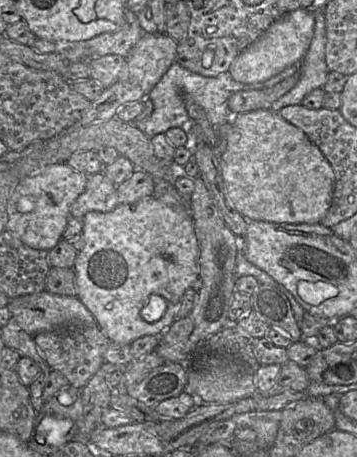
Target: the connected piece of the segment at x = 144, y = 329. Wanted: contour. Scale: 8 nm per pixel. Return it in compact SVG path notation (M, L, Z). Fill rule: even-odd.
M153 195L141 199L135 203L118 204L116 208L110 212L90 211L84 215L82 224L83 229L81 234L84 238L85 246L77 254L74 266L72 267L76 275L76 297L78 297L78 299L92 313L98 326L104 332L110 342L119 344L131 344L136 339L146 335L161 336L175 322L176 313L185 291L188 288L192 287L195 280L199 277L199 250L191 212L186 207L170 206L168 204L165 204ZM152 294L157 294L165 299L166 311L159 320L153 323L149 323L142 318L141 310L146 305L149 297Z

